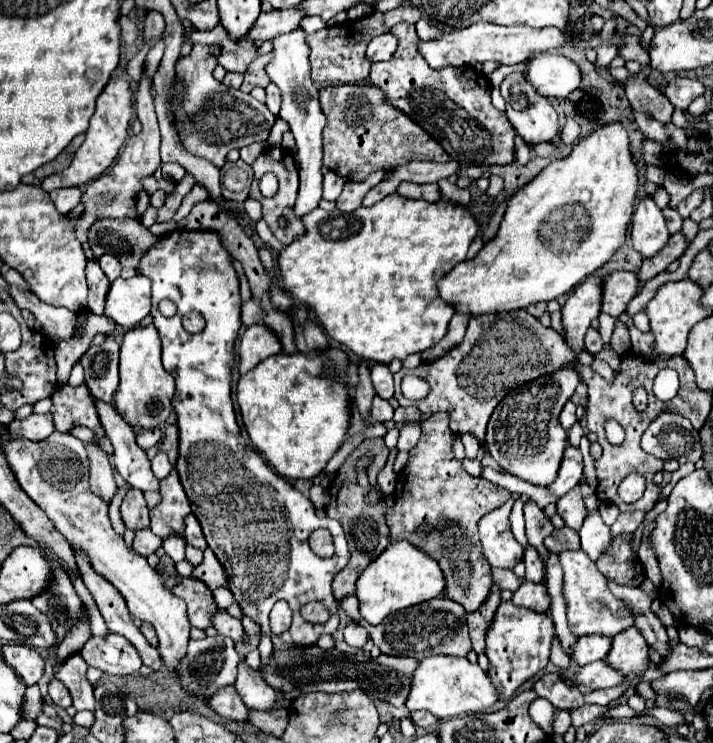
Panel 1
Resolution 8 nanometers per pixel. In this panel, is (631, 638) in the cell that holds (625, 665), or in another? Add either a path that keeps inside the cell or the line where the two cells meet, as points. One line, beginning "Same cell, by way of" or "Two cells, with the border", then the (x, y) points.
Same cell, by way of (633, 652)

